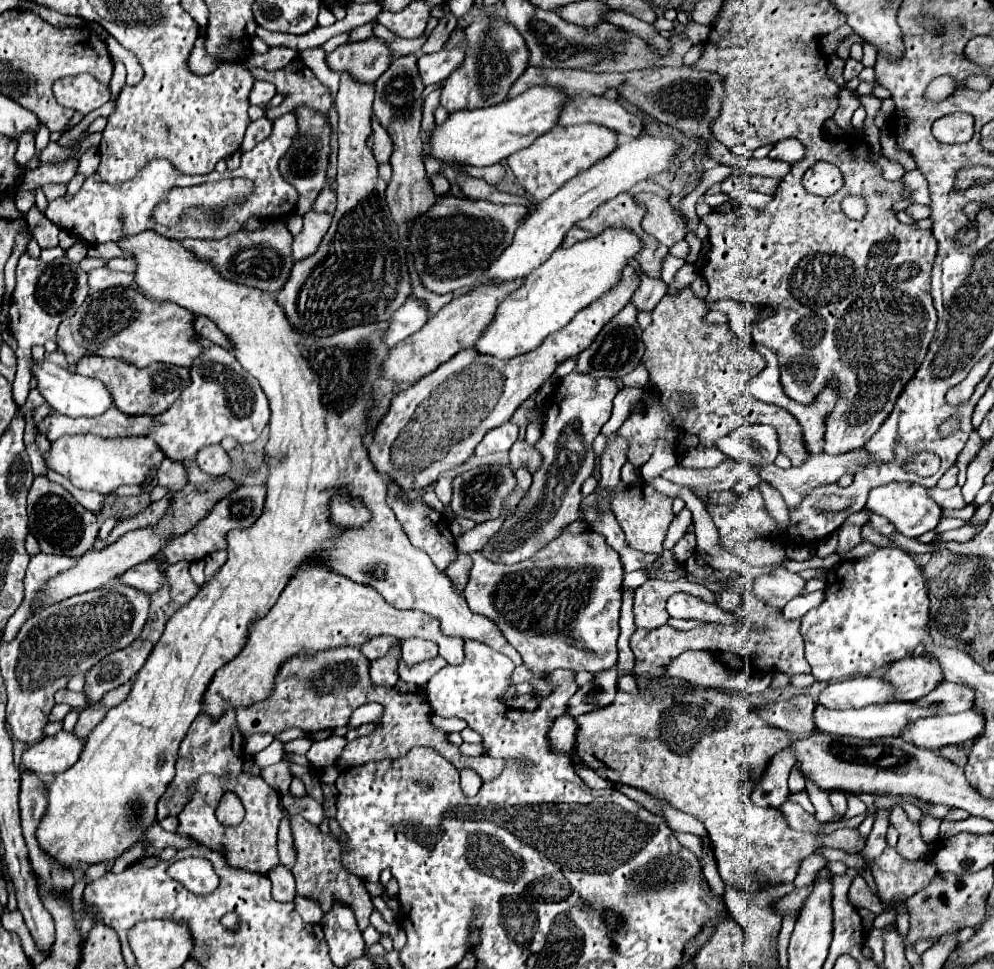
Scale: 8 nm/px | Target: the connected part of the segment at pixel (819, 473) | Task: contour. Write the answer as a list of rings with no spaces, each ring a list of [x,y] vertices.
[[[856,449],[856,451],[844,453],[844,455],[826,455],[826,453],[812,455],[812,453],[808,453],[808,461],[804,461],[804,465],[790,467],[790,469],[780,469],[776,463],[772,463],[772,465],[762,465],[758,469],[758,473],[760,473],[762,481],[768,481],[770,485],[774,485],[782,493],[788,507],[794,507],[794,505],[798,505],[798,501],[802,501],[804,495],[808,495],[810,489],[814,489],[818,485],[824,485],[824,483],[836,483],[846,471],[858,473],[866,459],[868,459],[868,453],[864,449]]]

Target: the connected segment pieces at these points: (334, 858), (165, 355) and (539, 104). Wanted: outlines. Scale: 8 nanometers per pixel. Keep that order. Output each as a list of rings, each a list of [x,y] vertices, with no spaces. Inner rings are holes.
[[[294,815],[290,817],[290,821],[292,821],[292,835],[294,835],[294,847],[296,847],[296,865],[292,869],[296,879],[296,895],[316,901],[324,913],[328,913],[338,901],[352,907],[352,911],[356,913],[356,921],[364,931],[370,925],[370,915],[374,906],[364,887],[364,881],[360,881],[354,875],[348,875],[342,869],[339,842],[330,835],[324,835],[316,825],[308,823],[302,815]]]
[[[116,287],[90,293],[74,319],[70,317],[58,327],[56,343],[70,365],[80,361],[80,357],[100,355],[106,359],[122,359],[136,367],[148,367],[156,361],[190,367],[202,351],[202,343],[194,341],[192,335],[194,325],[188,309],[176,303],[152,301],[136,289]]]
[[[532,87],[500,105],[450,113],[442,125],[434,127],[430,137],[424,137],[422,157],[432,157],[440,163],[474,167],[500,163],[518,149],[532,145],[540,133],[548,133],[556,125],[560,105],[564,105],[566,99],[568,95],[564,95],[558,87]]]

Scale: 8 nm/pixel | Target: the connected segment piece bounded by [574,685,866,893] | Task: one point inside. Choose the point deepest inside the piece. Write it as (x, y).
(693, 749)

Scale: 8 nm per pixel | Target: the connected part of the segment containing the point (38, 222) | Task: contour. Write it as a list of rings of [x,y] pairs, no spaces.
[[[36,205],[26,213],[26,223],[28,223],[28,229],[30,229],[32,237],[38,241],[38,245],[40,245],[42,249],[46,249],[46,247],[56,247],[56,245],[58,245],[58,233],[60,233],[60,229],[58,229],[52,221],[48,221],[48,219],[38,211]]]

